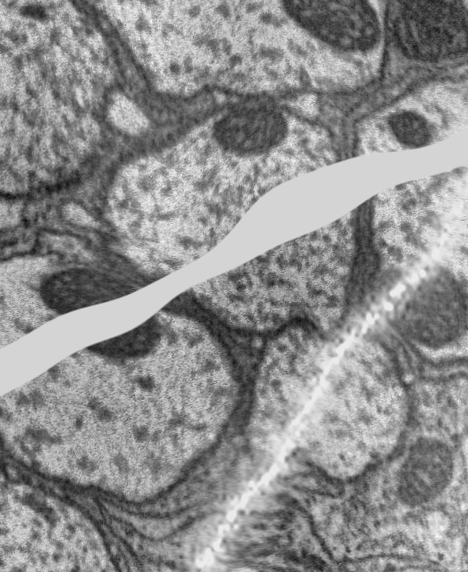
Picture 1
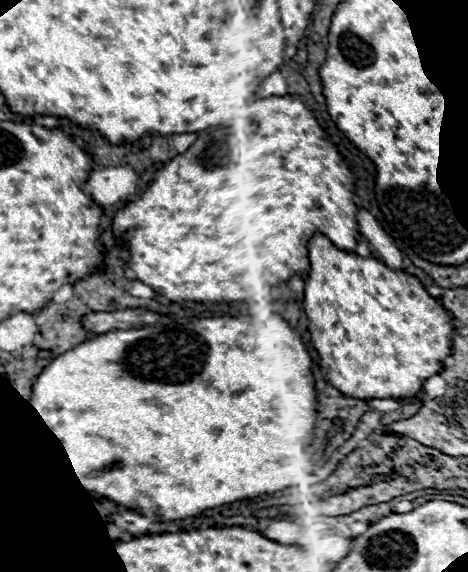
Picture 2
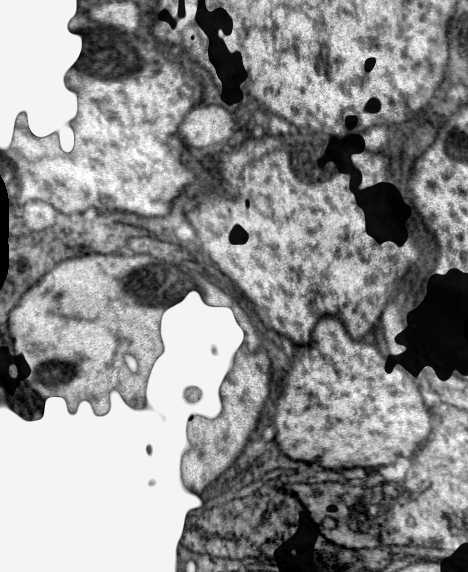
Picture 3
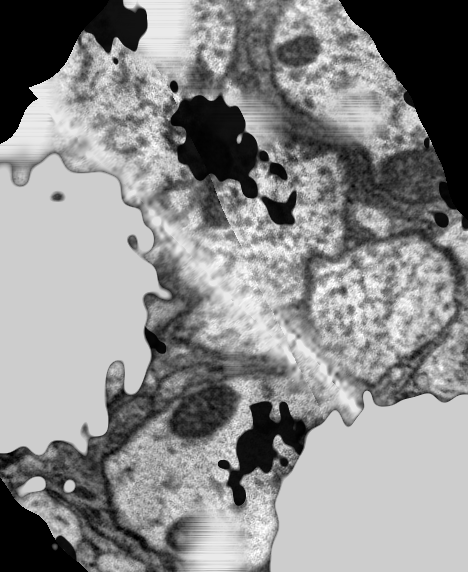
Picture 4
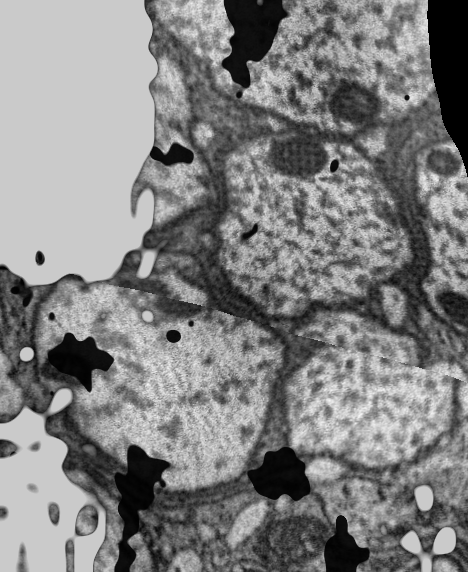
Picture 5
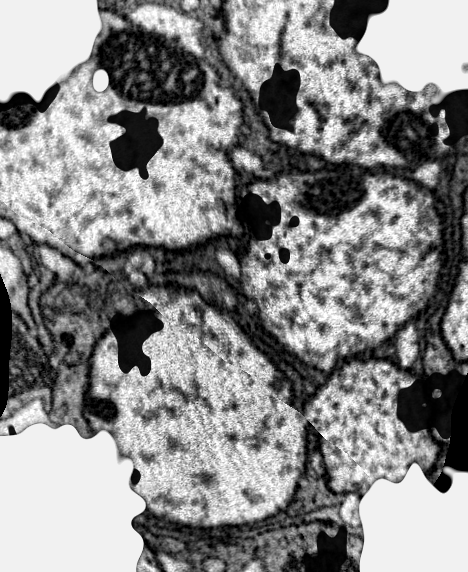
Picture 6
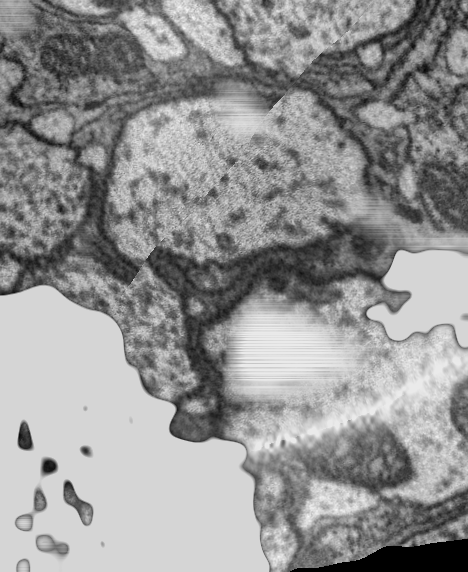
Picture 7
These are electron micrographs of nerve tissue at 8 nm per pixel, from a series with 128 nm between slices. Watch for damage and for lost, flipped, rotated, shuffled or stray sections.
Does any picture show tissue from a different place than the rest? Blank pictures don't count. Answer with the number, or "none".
none

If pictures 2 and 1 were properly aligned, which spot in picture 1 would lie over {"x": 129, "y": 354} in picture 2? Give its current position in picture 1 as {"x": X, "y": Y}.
{"x": 74, "y": 280}

